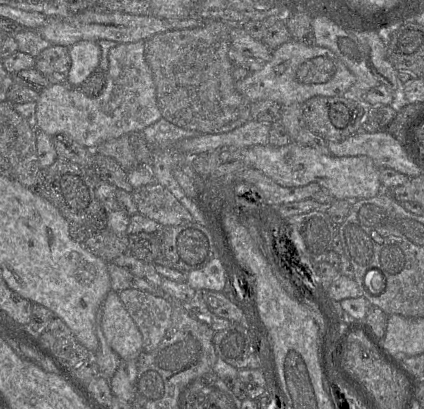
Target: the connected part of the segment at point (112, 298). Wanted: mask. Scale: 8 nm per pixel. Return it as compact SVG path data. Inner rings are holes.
M110 290L102 303L101 328L107 343L121 360L138 360L144 352L142 336L118 293Z

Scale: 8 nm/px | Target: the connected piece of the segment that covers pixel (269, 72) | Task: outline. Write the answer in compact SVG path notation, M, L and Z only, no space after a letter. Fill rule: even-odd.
M290 39L272 51L271 59L264 63L260 71L250 72L245 78L235 81L235 86L251 103L271 100L288 106L303 104L315 96L351 94L355 82L355 76L330 49Z

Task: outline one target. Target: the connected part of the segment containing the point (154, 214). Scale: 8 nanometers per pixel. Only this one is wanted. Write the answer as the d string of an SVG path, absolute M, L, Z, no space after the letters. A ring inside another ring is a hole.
M159 183L134 188L132 196L140 214L159 222L164 227L194 221L185 206Z

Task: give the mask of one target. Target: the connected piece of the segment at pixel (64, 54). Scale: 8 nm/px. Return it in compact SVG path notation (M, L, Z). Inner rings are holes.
M62 45L49 46L35 57L35 68L50 84L67 83L71 68L69 48Z

